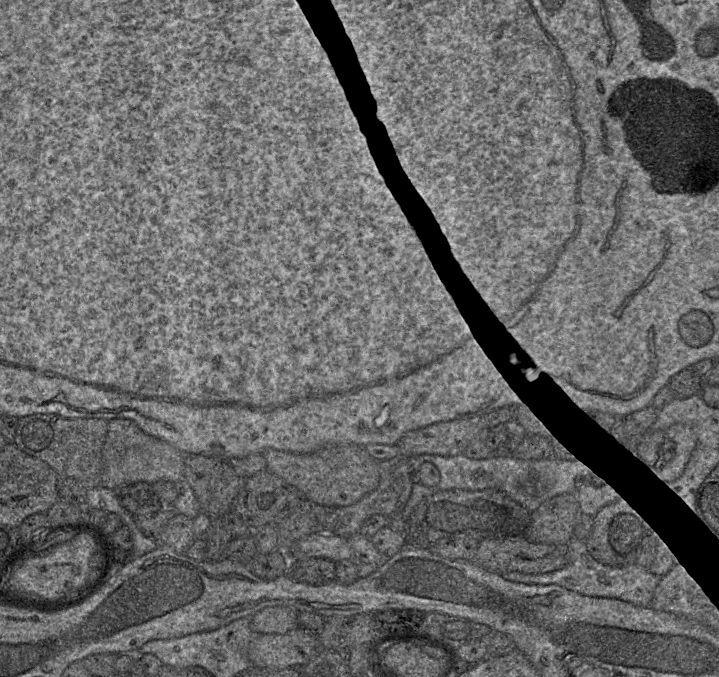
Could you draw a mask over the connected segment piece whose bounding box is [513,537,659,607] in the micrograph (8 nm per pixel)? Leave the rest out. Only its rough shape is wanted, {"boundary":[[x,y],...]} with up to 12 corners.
{"boundary":[[572,537],[569,561],[523,584],[649,607],[658,577],[638,566],[601,565]]}

